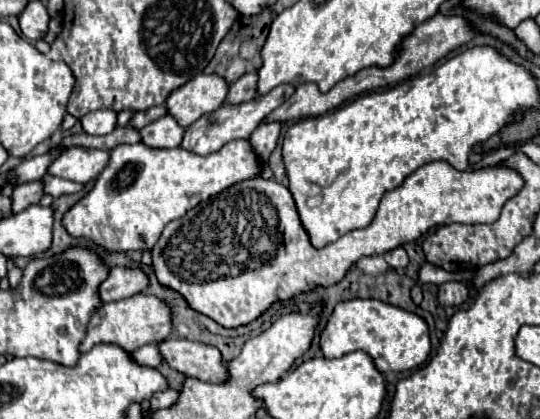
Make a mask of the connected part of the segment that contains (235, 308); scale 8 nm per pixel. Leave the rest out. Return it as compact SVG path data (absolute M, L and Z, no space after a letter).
M446 161L426 163L416 169L400 187L382 195L374 221L364 229L354 229L322 249L312 247L308 233L296 213L296 203L288 187L262 177L236 183L216 197L202 201L184 217L170 221L152 249L152 267L158 281L184 295L192 309L212 317L224 327L240 327L258 319L274 301L292 299L316 285L334 285L344 279L348 269L364 255L388 253L404 243L418 239L428 229L450 223L494 223L504 203L524 187L524 179L506 167L486 167L478 171L456 171Z

